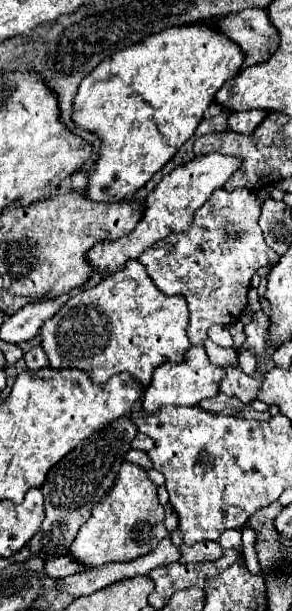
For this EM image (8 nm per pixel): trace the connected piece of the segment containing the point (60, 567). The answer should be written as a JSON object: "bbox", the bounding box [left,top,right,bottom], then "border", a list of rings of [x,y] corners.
{"bbox":[44,555,84,579],"border":[[[70,555],[46,561],[46,569],[44,569],[44,573],[50,575],[50,577],[54,577],[54,579],[70,577],[70,575],[80,573],[80,571],[84,571],[84,565],[80,561],[76,561],[74,557],[70,557]]]}

